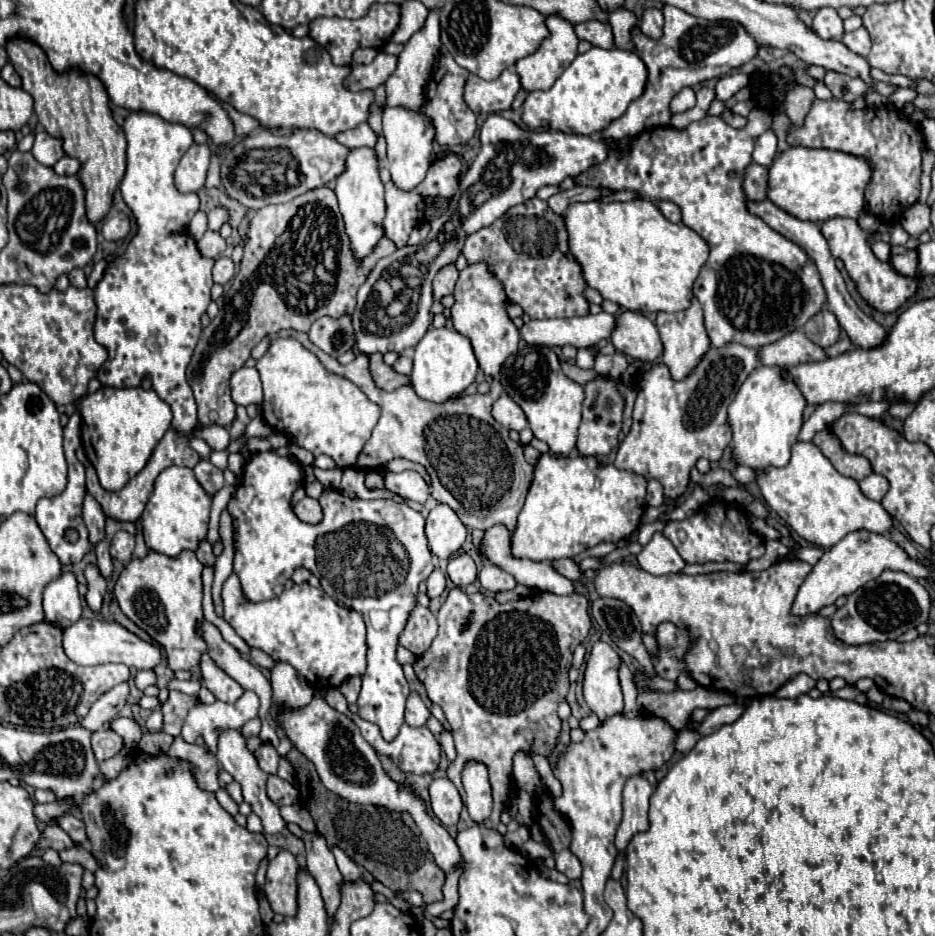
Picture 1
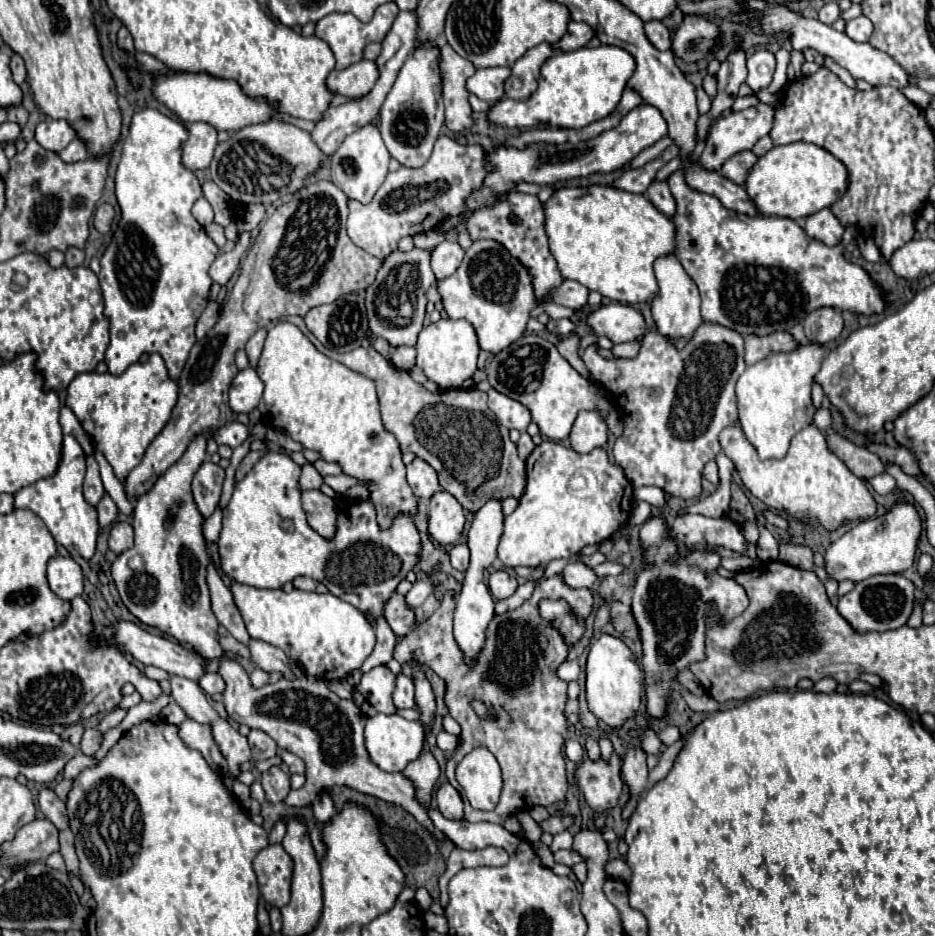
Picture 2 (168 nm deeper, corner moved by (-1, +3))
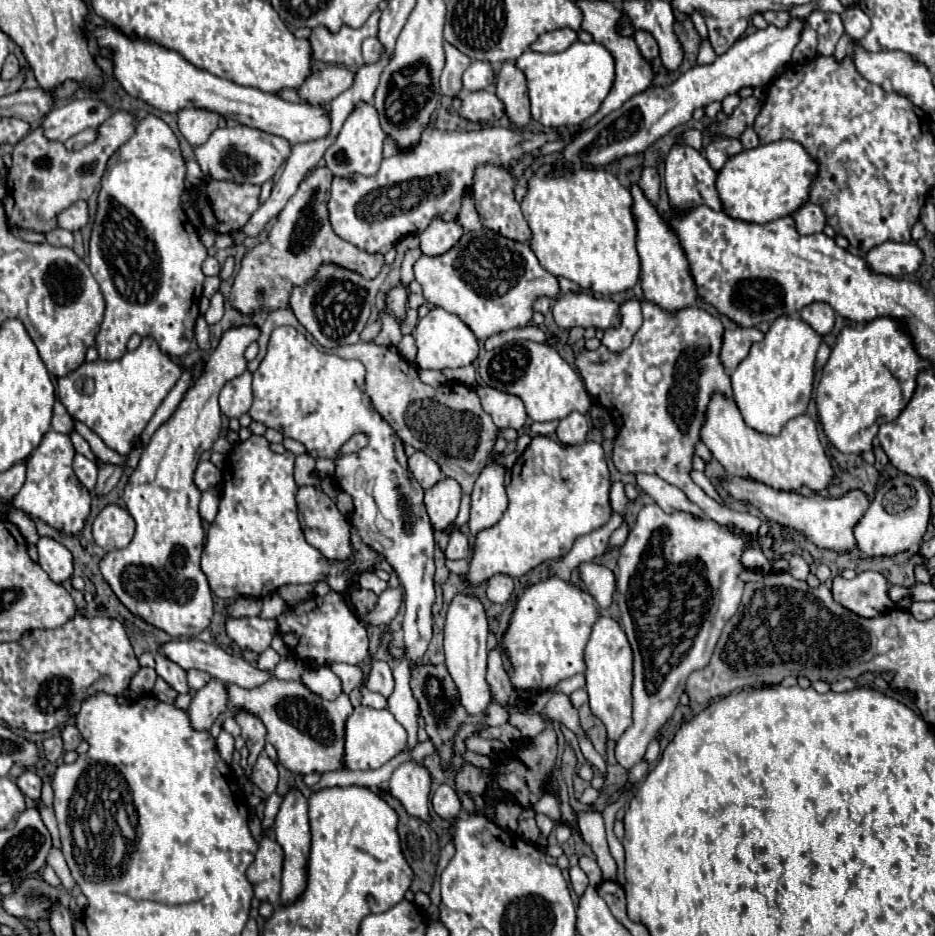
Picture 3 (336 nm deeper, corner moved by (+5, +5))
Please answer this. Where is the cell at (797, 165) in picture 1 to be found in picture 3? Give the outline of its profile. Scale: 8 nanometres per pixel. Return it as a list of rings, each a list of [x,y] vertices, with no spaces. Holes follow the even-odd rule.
[[[775,141],[741,151],[727,159],[725,167],[717,173],[717,193],[723,211],[741,221],[769,223],[773,219],[793,215],[809,199],[811,181],[817,175],[817,161],[795,141]]]

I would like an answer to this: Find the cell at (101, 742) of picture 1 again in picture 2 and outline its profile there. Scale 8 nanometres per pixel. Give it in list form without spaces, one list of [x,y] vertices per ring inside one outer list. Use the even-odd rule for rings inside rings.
[[[85,729],[85,735],[81,739],[81,751],[85,755],[95,755],[103,743],[103,733],[99,729]]]

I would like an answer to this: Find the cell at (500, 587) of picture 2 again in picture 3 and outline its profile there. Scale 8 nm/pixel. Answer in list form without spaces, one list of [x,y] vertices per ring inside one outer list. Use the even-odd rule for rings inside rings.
[[[493,575],[487,581],[487,597],[491,603],[507,605],[513,597],[513,579],[509,575]]]

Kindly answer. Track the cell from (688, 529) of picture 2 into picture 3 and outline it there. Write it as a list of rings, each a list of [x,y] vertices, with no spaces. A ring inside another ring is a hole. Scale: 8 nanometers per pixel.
[[[637,473],[637,475],[635,475],[635,481],[637,481],[637,485],[639,485],[645,493],[649,493],[649,495],[657,501],[657,505],[659,505],[665,513],[687,511],[687,513],[693,513],[695,517],[701,517],[701,515],[703,515],[703,511],[701,511],[695,503],[691,503],[681,489],[677,489],[675,485],[663,481],[661,477],[657,477],[657,475],[647,475],[647,473]]]

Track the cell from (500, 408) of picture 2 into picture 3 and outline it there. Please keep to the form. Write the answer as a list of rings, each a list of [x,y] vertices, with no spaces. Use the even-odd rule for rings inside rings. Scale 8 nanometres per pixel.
[[[489,385],[477,387],[477,395],[481,399],[483,409],[493,417],[493,423],[497,427],[521,429],[527,423],[527,413],[525,413],[523,401],[519,397],[497,391]]]

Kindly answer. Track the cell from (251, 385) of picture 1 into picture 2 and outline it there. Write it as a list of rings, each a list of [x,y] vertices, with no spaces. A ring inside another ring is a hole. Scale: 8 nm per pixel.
[[[253,367],[237,373],[229,389],[229,405],[235,413],[249,413],[255,409],[263,395],[263,381]]]

